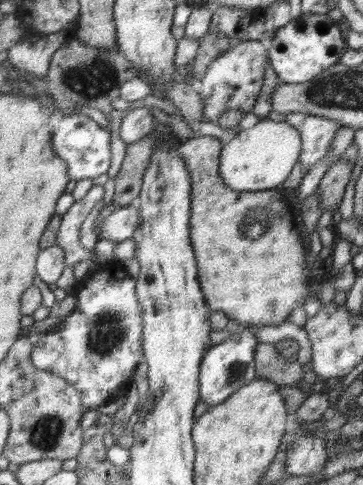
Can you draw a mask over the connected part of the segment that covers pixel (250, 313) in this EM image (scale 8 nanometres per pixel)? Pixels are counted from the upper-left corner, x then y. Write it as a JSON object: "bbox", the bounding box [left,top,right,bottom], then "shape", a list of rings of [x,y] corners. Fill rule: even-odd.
{"bbox":[177,134,310,326],"shape":[[[198,134],[194,135],[193,138],[190,138],[188,141],[177,147],[178,154],[182,154],[185,166],[187,167],[191,177],[191,214],[189,217],[190,239],[197,261],[200,289],[204,294],[206,305],[211,309],[211,311],[225,313],[232,320],[232,325],[264,326],[284,323],[290,317],[290,314],[294,311],[295,307],[300,307],[301,305],[305,304],[305,301],[309,296],[308,293],[310,284],[309,269],[306,267],[306,253],[304,245],[302,244],[300,230],[294,226],[297,221],[296,219],[292,218],[294,213],[293,211],[290,211],[290,208],[288,208],[288,204],[286,204],[286,200],[284,198],[284,195],[287,194],[287,192],[280,188],[272,188],[269,190],[253,192],[241,192],[236,191],[235,189],[230,189],[219,174],[219,157],[221,155],[222,148],[223,143],[220,141],[220,139],[214,138],[213,136],[201,136]],[[250,209],[256,209],[254,213],[258,213],[258,215],[255,223],[253,224],[254,226],[251,225],[249,231],[246,233],[248,237],[251,237],[252,239],[246,239],[246,237],[240,233],[240,223],[245,224],[244,217],[246,217],[246,213],[248,213]],[[268,215],[274,219],[274,223],[272,223],[272,225],[266,229],[266,233],[262,235],[262,233],[265,231],[264,228],[269,224]]]}

